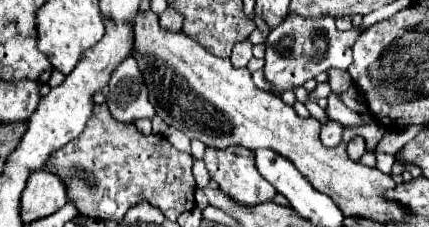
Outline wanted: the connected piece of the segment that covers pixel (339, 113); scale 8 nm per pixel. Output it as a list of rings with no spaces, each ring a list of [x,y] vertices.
[[[334,92],[328,96],[326,114],[328,114],[330,120],[336,120],[336,122],[340,122],[340,124],[344,124],[344,126],[364,126],[364,124],[366,124],[364,120],[370,118],[368,114],[360,114],[360,112],[348,110],[348,108],[338,100],[338,96],[336,96]]]

